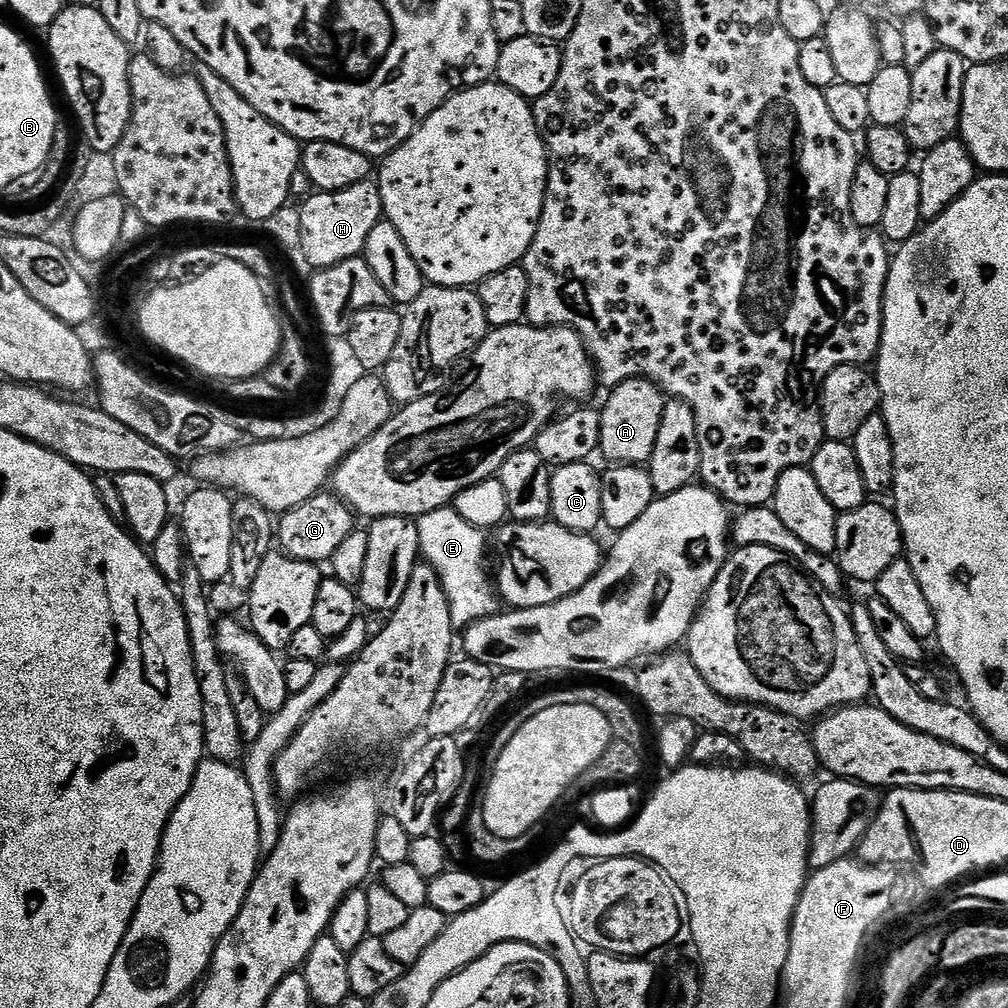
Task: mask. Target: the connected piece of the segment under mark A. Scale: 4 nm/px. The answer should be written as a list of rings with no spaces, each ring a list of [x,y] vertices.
[[[627,380],[607,393],[608,401],[599,409],[602,422],[599,451],[613,465],[647,465],[654,454],[654,442],[658,442],[658,426],[662,426],[662,414],[666,403],[665,393],[649,380]]]

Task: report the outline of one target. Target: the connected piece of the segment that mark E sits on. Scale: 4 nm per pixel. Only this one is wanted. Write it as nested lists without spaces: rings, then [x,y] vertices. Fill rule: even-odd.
[[[455,507],[439,508],[427,512],[416,520],[420,555],[438,574],[442,590],[450,602],[450,618],[457,629],[463,630],[476,620],[494,616],[501,611],[502,601],[490,579],[490,572],[484,569],[485,529],[470,526],[458,514]]]

